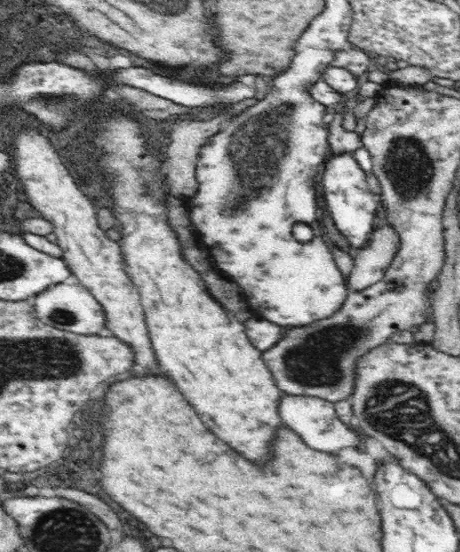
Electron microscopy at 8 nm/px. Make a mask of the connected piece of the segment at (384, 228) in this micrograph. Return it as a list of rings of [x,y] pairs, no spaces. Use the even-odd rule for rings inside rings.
[[[380,201],[375,212],[370,240],[363,248],[353,251],[354,266],[347,279],[350,289],[361,291],[380,282],[397,251],[399,233],[395,232],[395,228],[387,220],[387,208],[383,208]]]

